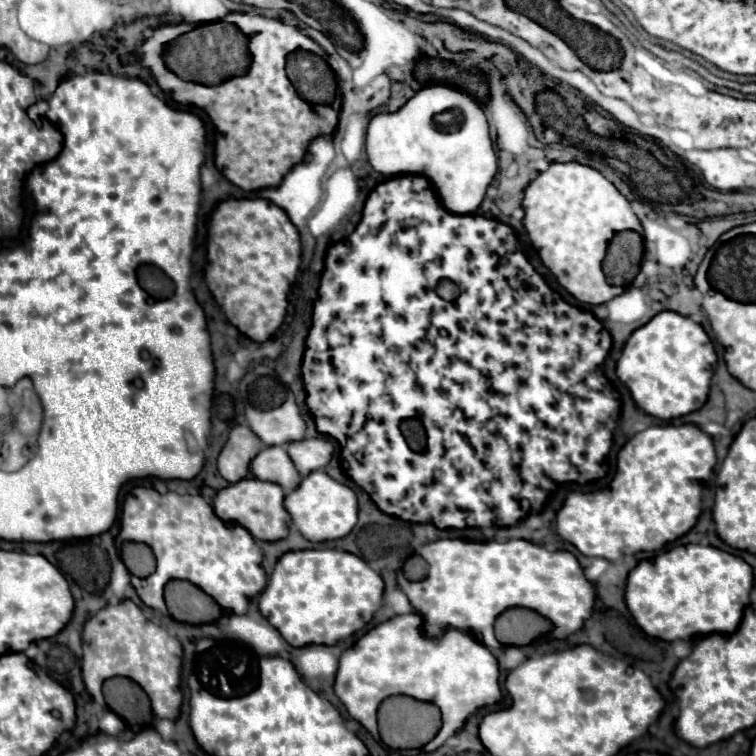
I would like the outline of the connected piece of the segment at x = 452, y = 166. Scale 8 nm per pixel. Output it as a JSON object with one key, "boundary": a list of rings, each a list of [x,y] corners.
{"boundary":[[[428,86],[422,88],[414,98],[410,98],[394,114],[376,114],[368,126],[366,154],[372,168],[384,176],[398,174],[420,174],[428,178],[442,202],[442,206],[452,214],[474,214],[482,204],[486,188],[490,186],[496,170],[498,158],[492,148],[488,134],[488,122],[482,108],[464,92],[448,86]]]}

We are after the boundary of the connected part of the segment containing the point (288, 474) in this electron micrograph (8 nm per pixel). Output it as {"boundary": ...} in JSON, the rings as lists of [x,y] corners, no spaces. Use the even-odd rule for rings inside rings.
{"boundary":[[[270,446],[264,448],[250,466],[252,476],[260,478],[260,480],[268,480],[268,482],[276,482],[280,484],[284,490],[296,490],[302,476],[298,474],[294,462],[288,458],[286,448],[282,446]]]}

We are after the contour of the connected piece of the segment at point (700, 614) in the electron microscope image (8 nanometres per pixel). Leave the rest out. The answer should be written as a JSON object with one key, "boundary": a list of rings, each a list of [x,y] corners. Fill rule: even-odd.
{"boundary":[[[686,544],[686,546],[674,546],[654,560],[642,560],[628,576],[626,584],[626,604],[636,620],[636,624],[650,636],[662,638],[662,640],[692,640],[694,636],[704,636],[712,632],[720,634],[732,634],[736,632],[744,608],[750,600],[750,590],[754,586],[754,574],[752,566],[744,562],[740,556],[734,556],[730,552],[724,552],[714,546],[702,546],[702,544]]]}

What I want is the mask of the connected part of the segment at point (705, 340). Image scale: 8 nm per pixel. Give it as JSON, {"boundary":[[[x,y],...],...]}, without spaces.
{"boundary":[[[664,310],[628,338],[616,374],[644,412],[670,420],[704,406],[714,368],[716,352],[704,328],[688,316]]]}

